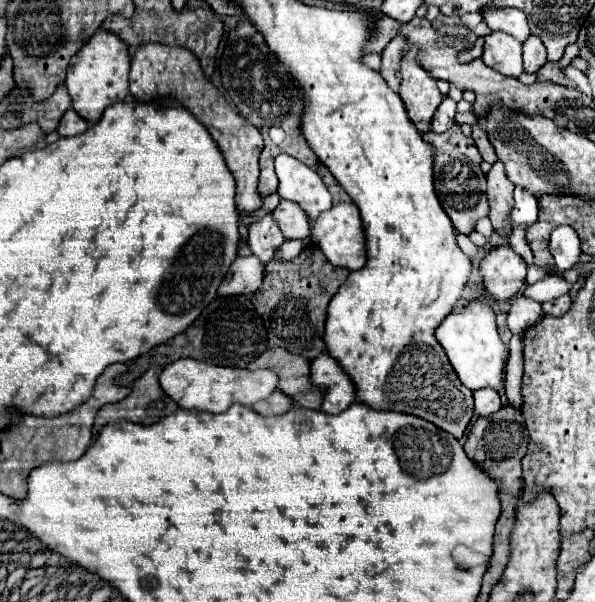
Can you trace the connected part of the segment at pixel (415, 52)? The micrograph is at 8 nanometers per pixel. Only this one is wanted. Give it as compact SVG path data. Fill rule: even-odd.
M410 46L406 56L402 58L402 82L398 94L408 110L410 120L420 132L426 132L430 130L434 110L442 102L442 94L436 86L436 80L420 66L420 52L420 46Z

